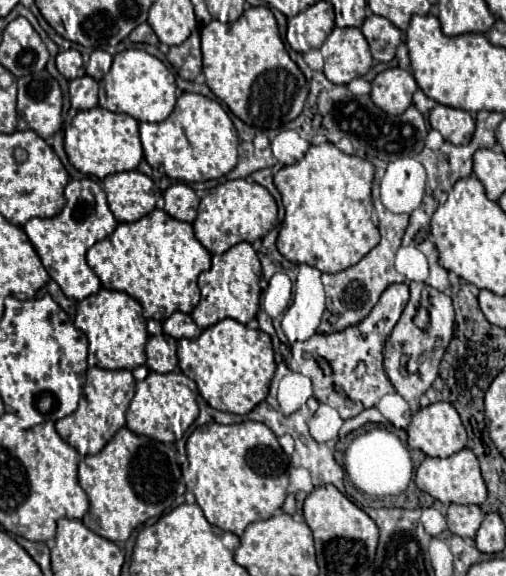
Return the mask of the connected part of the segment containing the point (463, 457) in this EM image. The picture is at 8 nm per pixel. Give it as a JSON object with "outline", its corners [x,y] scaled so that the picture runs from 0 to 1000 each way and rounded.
{"outline":[[[913,780],[897,786],[893,793],[881,797],[862,797],[862,793],[842,793],[834,807],[822,814],[818,839],[826,849],[842,852],[858,866],[889,877],[889,873],[909,873],[909,877],[953,877],[960,870],[960,842],[949,825],[949,807],[941,790],[929,780]]]}

